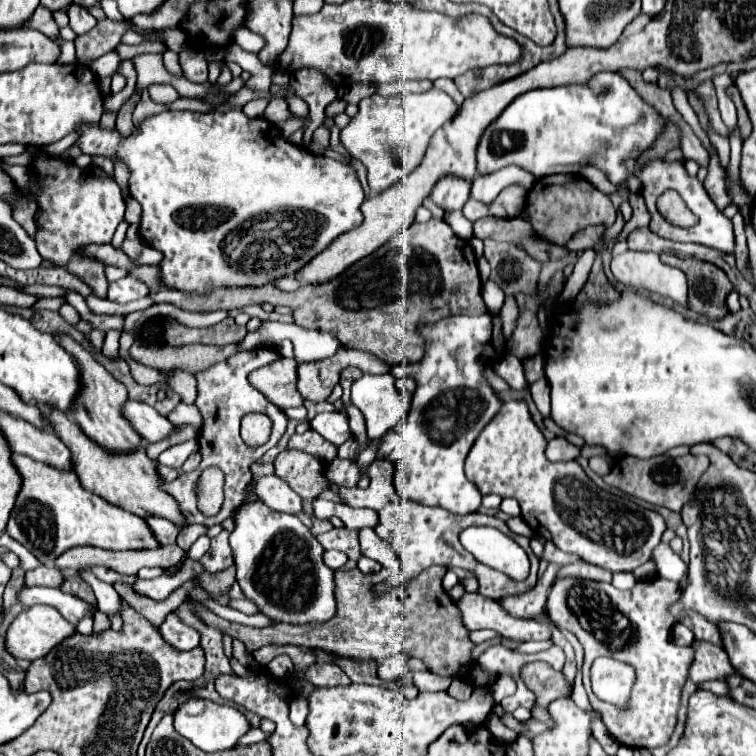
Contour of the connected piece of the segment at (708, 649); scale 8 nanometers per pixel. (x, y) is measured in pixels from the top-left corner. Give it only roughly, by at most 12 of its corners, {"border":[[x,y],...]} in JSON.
{"border":[[696,640],[694,684],[736,674],[720,646]]}

